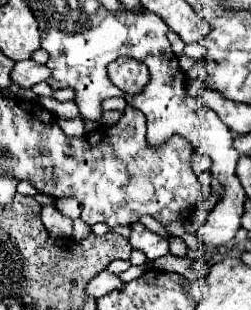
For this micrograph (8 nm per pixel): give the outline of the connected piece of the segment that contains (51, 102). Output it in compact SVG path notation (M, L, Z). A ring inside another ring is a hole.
M41 97L39 103L45 105L45 109L49 109L53 115L57 115L61 119L75 119L75 117L79 117L79 109L77 109L75 101L61 103L61 101L55 101L53 97L45 97L45 99Z

